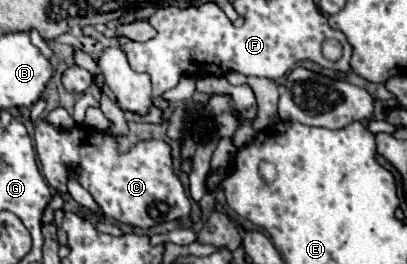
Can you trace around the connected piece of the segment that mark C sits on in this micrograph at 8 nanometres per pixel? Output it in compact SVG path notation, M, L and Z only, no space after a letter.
M36 123L36 153L42 157L42 175L58 193L66 193L70 175L90 191L106 217L112 217L130 227L150 229L164 221L174 221L190 213L190 197L172 169L170 145L164 141L138 141L126 153L118 151L116 137L92 129L88 125L74 125L72 129L58 129L50 123Z

